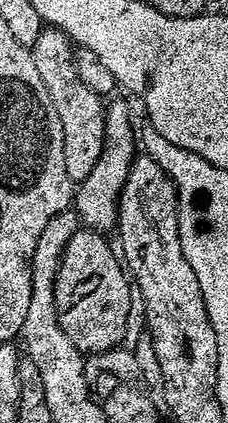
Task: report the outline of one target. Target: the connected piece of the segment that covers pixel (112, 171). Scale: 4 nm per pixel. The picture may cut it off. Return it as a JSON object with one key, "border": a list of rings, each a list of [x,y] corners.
{"border":[[[108,101],[105,106],[107,115],[105,116],[105,140],[103,141],[103,151],[101,160],[97,160],[97,168],[89,172],[89,176],[84,182],[78,183],[73,194],[73,209],[79,214],[79,221],[84,227],[100,232],[114,231],[119,220],[120,198],[126,188],[127,178],[130,176],[131,164],[137,157],[137,126],[131,123],[131,110],[123,102]]]}

